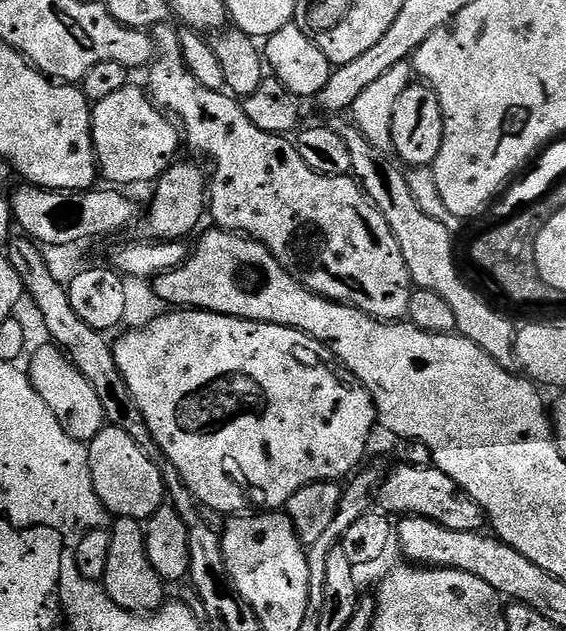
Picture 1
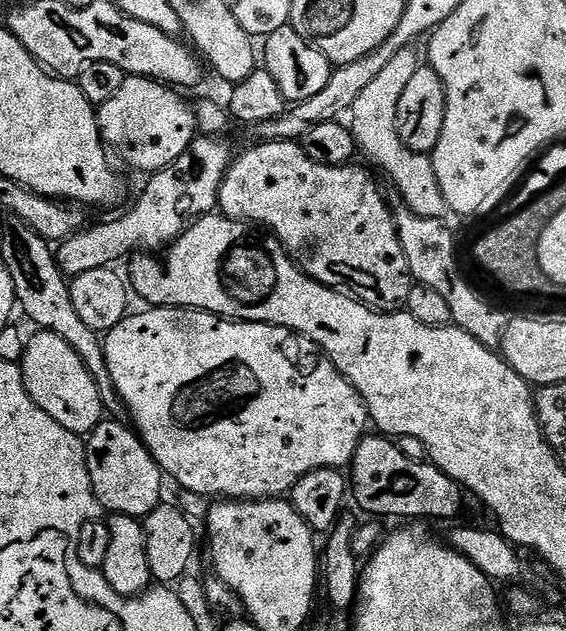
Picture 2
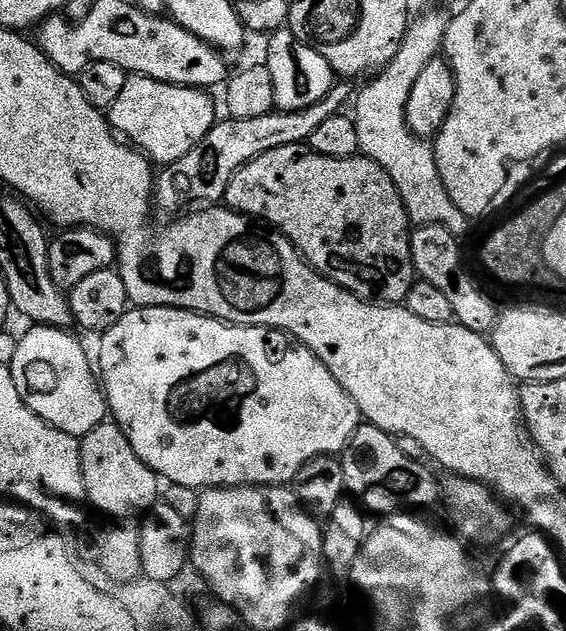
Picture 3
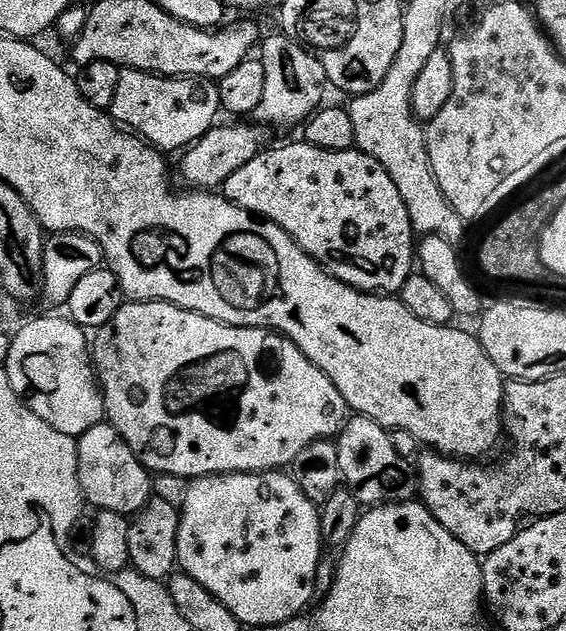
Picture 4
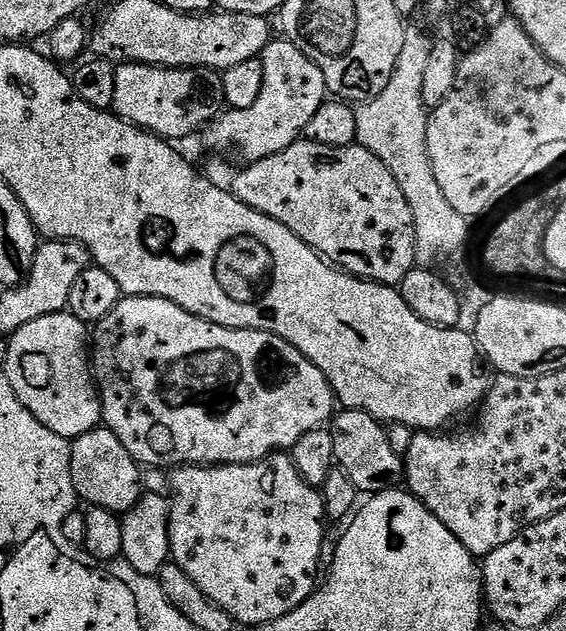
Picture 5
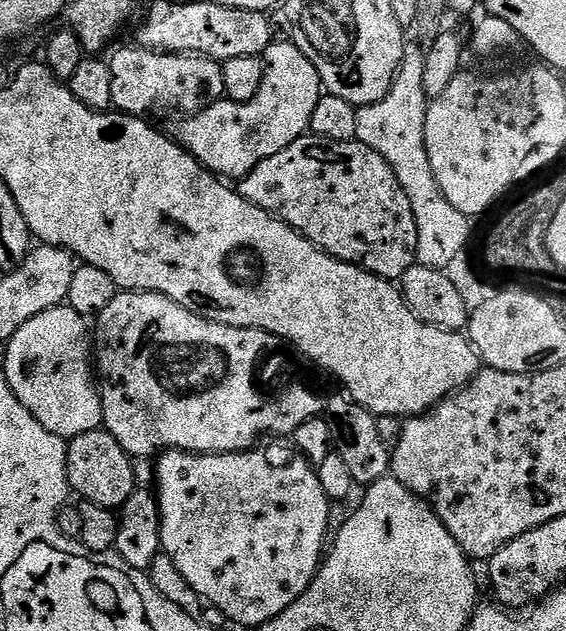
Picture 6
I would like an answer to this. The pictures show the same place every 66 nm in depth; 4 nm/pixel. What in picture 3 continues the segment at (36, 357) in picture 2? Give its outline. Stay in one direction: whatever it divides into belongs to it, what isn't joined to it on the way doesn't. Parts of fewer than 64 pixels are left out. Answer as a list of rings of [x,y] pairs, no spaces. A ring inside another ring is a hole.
[[[43,326],[29,329],[25,336],[17,339],[10,365],[22,402],[26,402],[38,418],[66,434],[77,438],[90,434],[94,426],[105,423],[109,410],[93,361],[92,364],[88,361],[87,350],[71,336],[71,331]]]

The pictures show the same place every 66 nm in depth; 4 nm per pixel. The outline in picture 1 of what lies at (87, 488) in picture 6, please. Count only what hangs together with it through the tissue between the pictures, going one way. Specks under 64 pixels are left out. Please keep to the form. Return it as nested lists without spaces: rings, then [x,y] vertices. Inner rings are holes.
[[[105,426],[93,440],[87,441],[86,447],[90,478],[105,513],[113,512],[113,517],[121,520],[146,522],[159,508],[165,507],[166,489],[160,465],[146,458],[142,446],[138,446],[138,442],[134,442],[126,430]]]

